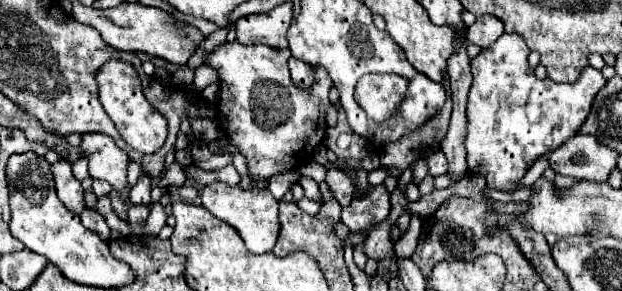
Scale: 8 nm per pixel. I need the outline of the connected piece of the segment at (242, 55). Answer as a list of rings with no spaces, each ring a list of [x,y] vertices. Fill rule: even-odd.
[[[225,42],[209,56],[209,64],[219,72],[219,80],[223,82],[221,98],[217,102],[221,128],[231,144],[247,158],[249,176],[253,180],[265,180],[301,168],[313,158],[313,152],[319,142],[323,142],[327,130],[325,114],[331,104],[327,94],[333,86],[327,70],[315,66],[315,78],[319,82],[313,82],[313,86],[303,92],[291,82],[287,68],[289,58],[289,50],[243,46],[239,42]]]

